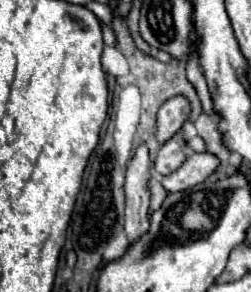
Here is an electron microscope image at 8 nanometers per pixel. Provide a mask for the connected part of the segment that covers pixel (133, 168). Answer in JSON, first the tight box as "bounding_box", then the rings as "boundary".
{"bounding_box":[124,146,150,244],"boundary":[[[138,146],[132,162],[126,172],[126,222],[124,232],[130,244],[136,244],[150,228],[150,212],[148,212],[148,180],[150,180],[150,152],[148,146]]]}

